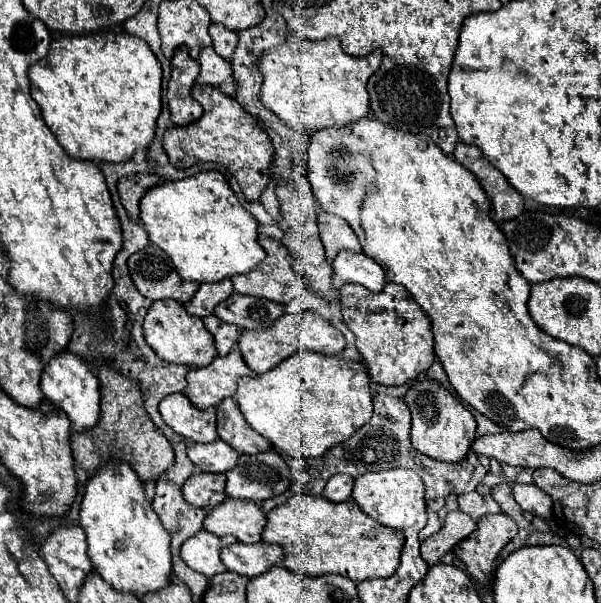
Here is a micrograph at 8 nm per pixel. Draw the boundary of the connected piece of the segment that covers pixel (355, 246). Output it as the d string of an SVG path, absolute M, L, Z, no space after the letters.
M321 211L318 214L318 226L320 226L320 240L324 244L328 262L332 262L340 250L362 252L360 242L346 220Z

